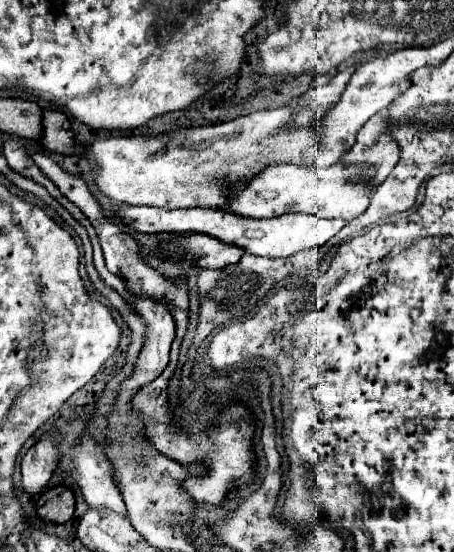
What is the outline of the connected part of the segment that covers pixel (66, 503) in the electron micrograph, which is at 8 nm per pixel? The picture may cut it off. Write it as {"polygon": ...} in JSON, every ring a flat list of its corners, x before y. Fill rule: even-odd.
{"polygon":[[64,486,46,490,36,504,36,514,48,524,66,524,74,514,74,494]]}

